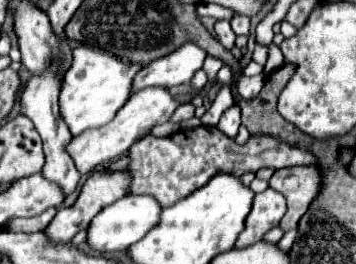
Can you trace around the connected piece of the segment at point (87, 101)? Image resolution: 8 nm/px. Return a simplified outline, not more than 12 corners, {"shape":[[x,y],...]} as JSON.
{"shape":[[74,44],[60,116],[72,136],[130,98],[140,64]]}

